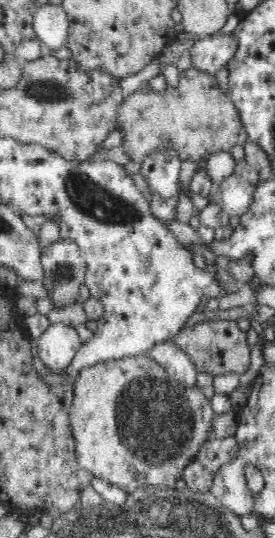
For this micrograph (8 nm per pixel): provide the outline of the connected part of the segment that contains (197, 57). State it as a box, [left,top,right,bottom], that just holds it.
[192,35,239,75]

